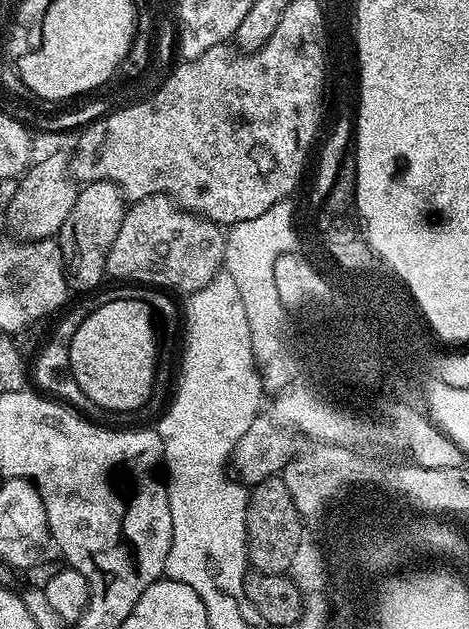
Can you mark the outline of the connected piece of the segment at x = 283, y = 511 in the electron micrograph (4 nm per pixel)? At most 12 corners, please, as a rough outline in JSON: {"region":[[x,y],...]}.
{"region":[[280,475],[252,485],[252,571],[288,573],[303,518]]}

